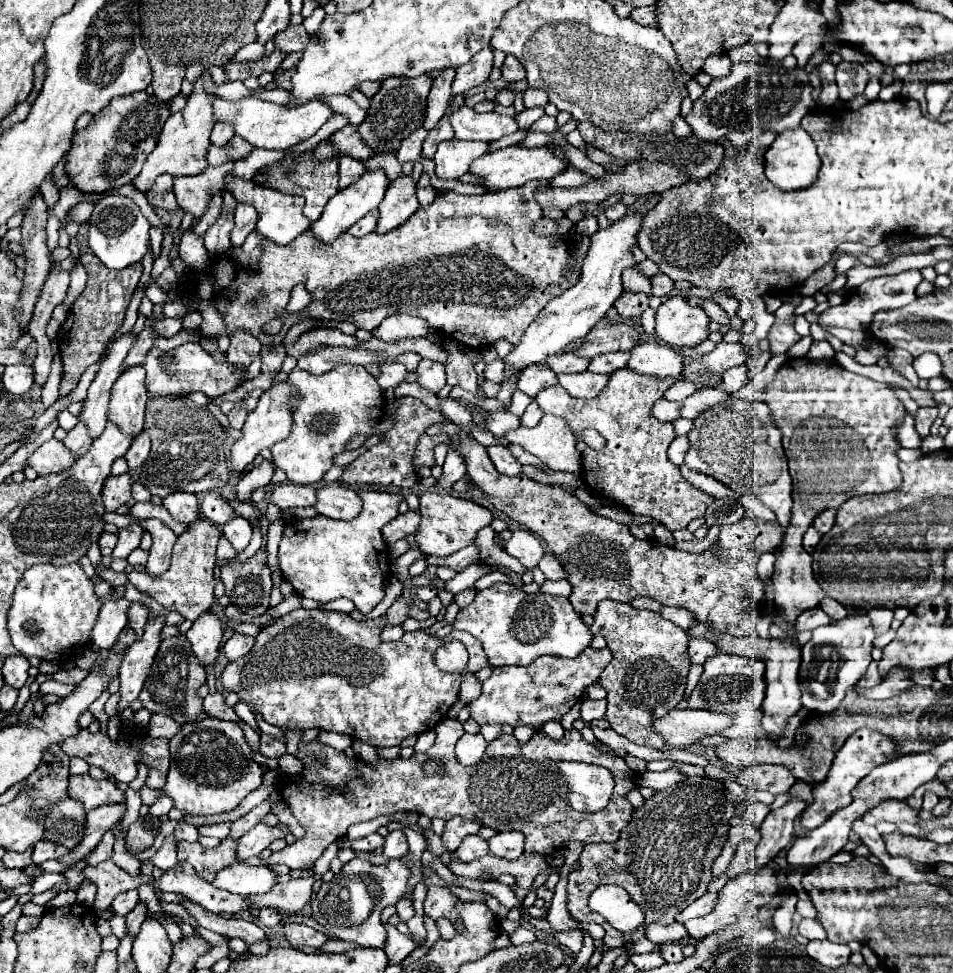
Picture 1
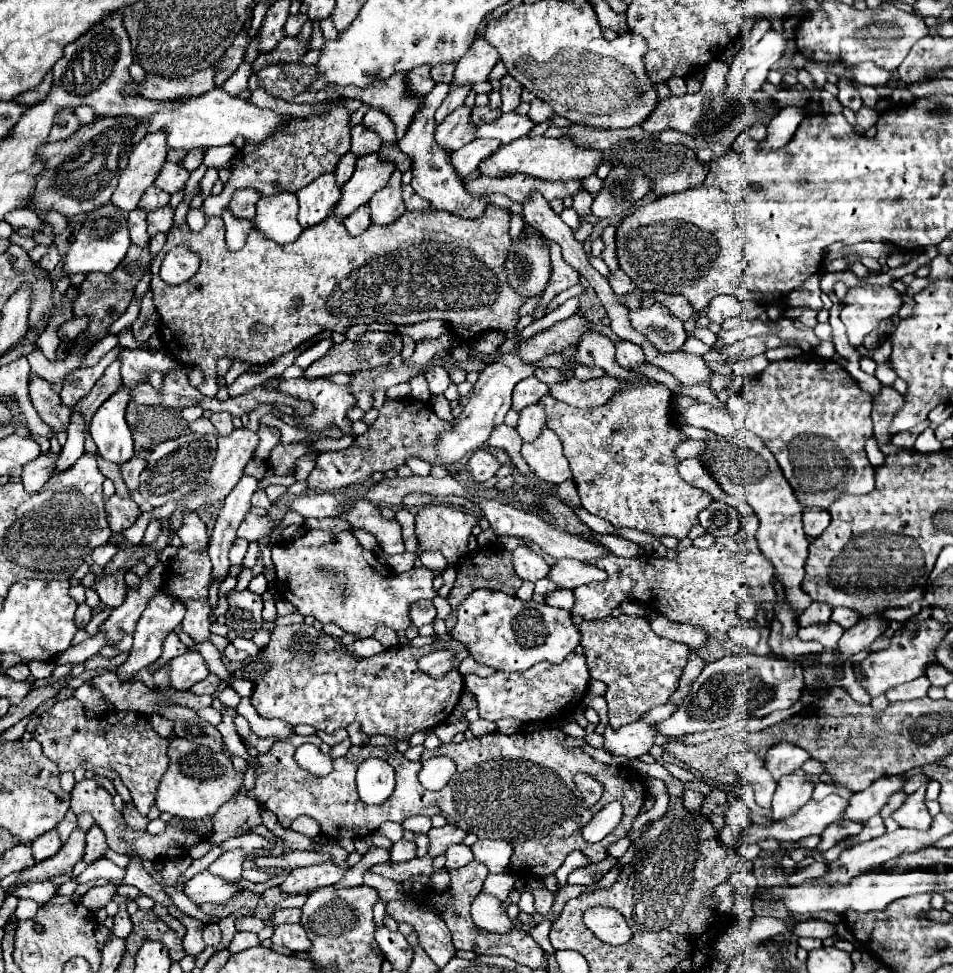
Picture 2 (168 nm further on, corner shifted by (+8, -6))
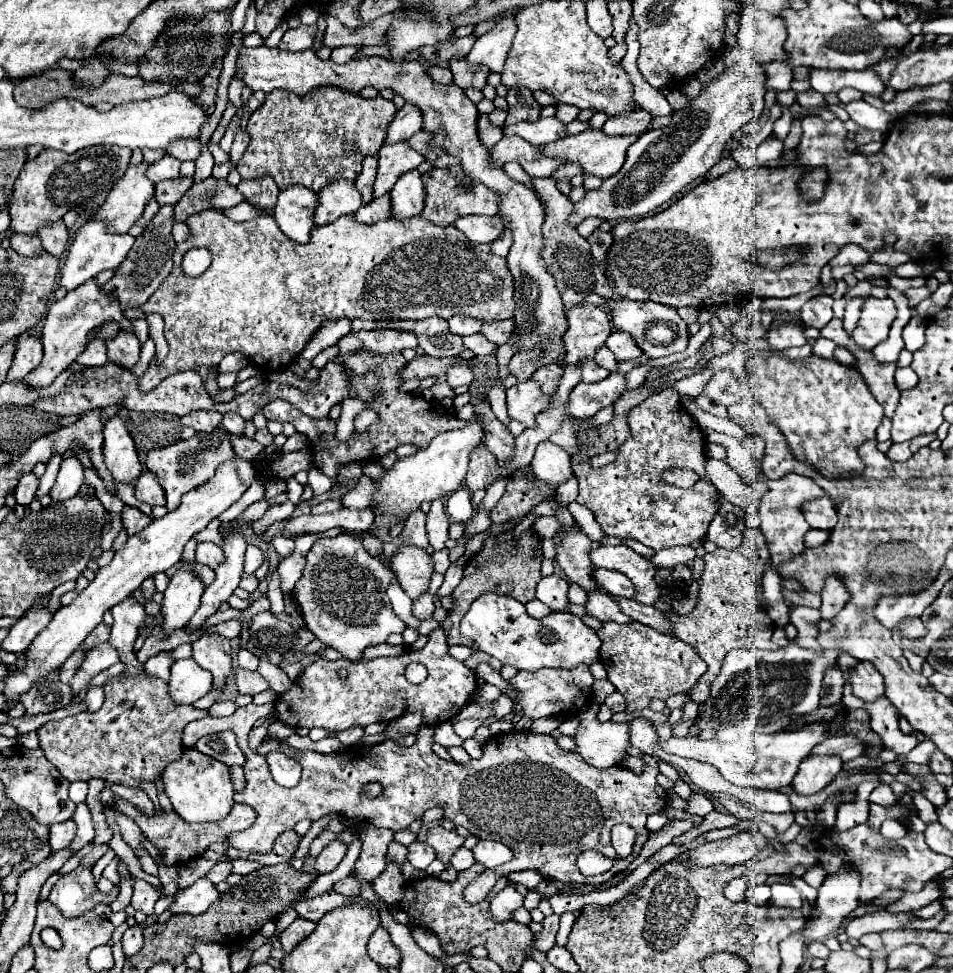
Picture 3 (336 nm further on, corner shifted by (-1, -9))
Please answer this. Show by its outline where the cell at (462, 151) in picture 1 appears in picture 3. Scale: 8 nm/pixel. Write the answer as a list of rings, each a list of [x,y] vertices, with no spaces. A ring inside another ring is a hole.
[[[503,137],[495,147],[489,149],[489,161],[501,167],[509,161],[517,161],[531,177],[549,177],[559,167],[559,161],[539,157],[539,153],[535,153],[535,145],[531,147],[521,137]]]

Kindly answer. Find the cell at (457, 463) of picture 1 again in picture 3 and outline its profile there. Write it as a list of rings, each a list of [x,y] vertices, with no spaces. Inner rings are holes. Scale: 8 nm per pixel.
[[[421,509],[413,511],[399,535],[399,539],[395,539],[393,543],[399,543],[399,541],[407,541],[411,545],[417,545],[421,549],[425,549],[429,545],[427,541],[427,533],[425,533],[425,521],[427,521],[427,513],[423,513]]]

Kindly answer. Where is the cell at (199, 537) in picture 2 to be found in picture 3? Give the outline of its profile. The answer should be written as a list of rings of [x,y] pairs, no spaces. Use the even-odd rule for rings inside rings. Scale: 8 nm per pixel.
[[[199,543],[197,545],[197,561],[215,569],[215,565],[219,565],[219,561],[223,561],[223,551],[215,543]]]

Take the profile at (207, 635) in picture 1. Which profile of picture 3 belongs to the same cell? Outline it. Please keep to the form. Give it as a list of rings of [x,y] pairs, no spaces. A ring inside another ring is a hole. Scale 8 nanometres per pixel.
[[[179,659],[171,665],[169,695],[177,705],[195,703],[211,689],[211,685],[211,673],[201,669],[193,659]]]

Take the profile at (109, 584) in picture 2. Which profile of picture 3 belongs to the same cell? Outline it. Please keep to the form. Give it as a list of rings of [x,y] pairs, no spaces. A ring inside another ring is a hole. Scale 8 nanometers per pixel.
[[[127,597],[115,605],[111,613],[115,623],[111,627],[109,641],[121,653],[121,661],[127,667],[123,673],[127,681],[105,687],[105,703],[99,711],[85,711],[61,721],[49,721],[37,729],[37,735],[45,757],[61,771],[67,781],[89,781],[93,777],[101,777],[109,783],[139,787],[143,781],[155,783],[155,779],[161,777],[163,769],[181,757],[183,727],[195,719],[207,717],[209,711],[201,711],[191,705],[177,705],[171,701],[167,685],[161,679],[143,675],[143,665],[133,653],[137,629],[147,619],[143,605],[135,601],[135,597]]]

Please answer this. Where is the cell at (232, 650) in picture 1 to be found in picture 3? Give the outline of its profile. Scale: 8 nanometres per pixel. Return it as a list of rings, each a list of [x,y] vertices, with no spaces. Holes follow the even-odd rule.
[[[239,649],[237,661],[239,661],[239,667],[243,667],[243,669],[257,669],[257,665],[259,665],[259,659],[247,649]]]

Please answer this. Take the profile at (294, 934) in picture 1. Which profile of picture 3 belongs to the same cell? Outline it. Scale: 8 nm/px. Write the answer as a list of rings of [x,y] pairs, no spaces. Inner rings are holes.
[[[295,919],[281,935],[279,935],[279,941],[283,945],[283,951],[285,953],[291,953],[307,935],[311,935],[315,929],[315,923],[307,921],[307,919]]]

